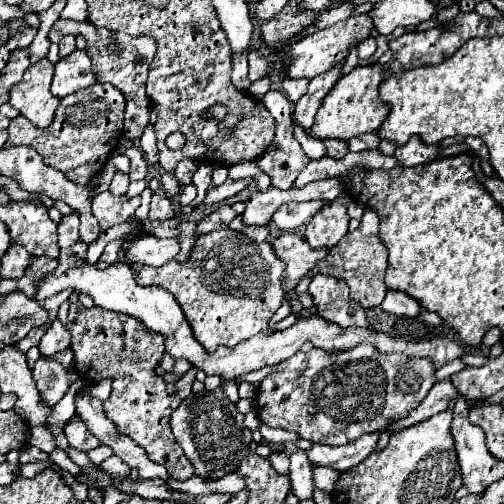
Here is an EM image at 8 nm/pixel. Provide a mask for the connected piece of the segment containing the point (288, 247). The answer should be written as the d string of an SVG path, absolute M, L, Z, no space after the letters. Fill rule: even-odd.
M283 233L279 239L275 239L273 251L285 263L285 271L281 277L281 285L285 293L293 291L295 285L303 277L311 275L313 267L325 261L327 257L325 249L311 249L309 243L305 243L305 239L301 239L295 233Z

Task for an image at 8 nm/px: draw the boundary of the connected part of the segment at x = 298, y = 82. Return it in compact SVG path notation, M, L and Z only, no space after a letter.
M283 79L283 91L285 91L287 99L291 103L301 99L307 91L307 83L309 83L309 79Z

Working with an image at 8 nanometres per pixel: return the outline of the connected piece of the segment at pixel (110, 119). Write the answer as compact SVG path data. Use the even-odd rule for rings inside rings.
M95 83L85 91L77 91L61 99L61 107L47 129L35 127L23 115L11 119L7 143L33 147L49 167L61 171L73 183L87 185L103 169L107 155L119 143L123 131L123 113L125 97L121 91L109 83Z

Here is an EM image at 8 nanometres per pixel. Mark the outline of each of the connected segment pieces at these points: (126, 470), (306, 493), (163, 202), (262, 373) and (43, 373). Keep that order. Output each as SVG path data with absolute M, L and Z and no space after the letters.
M112 455L101 463L101 467L105 469L109 475L115 478L125 478L130 473L130 468L127 464L123 463L119 457Z
M297 449L289 455L291 461L291 469L289 469L289 479L291 479L291 487L293 493L299 499L311 499L313 495L313 471L311 471L311 463L305 455L303 449Z
M153 193L149 219L151 219L151 221L163 221L163 219L169 219L169 217L173 217L173 215L175 215L175 209L173 209L171 201L169 201L165 195Z
M266 366L260 370L249 372L245 375L241 375L235 379L235 383L240 384L241 382L253 383L255 387L259 387L263 379L269 374L276 366Z
M39 355L39 359L35 361L35 367L33 367L33 379L37 383L37 389L43 397L43 401L47 405L55 405L63 395L65 391L69 389L69 381L65 377L65 369L53 361L53 359L47 359L43 355Z

